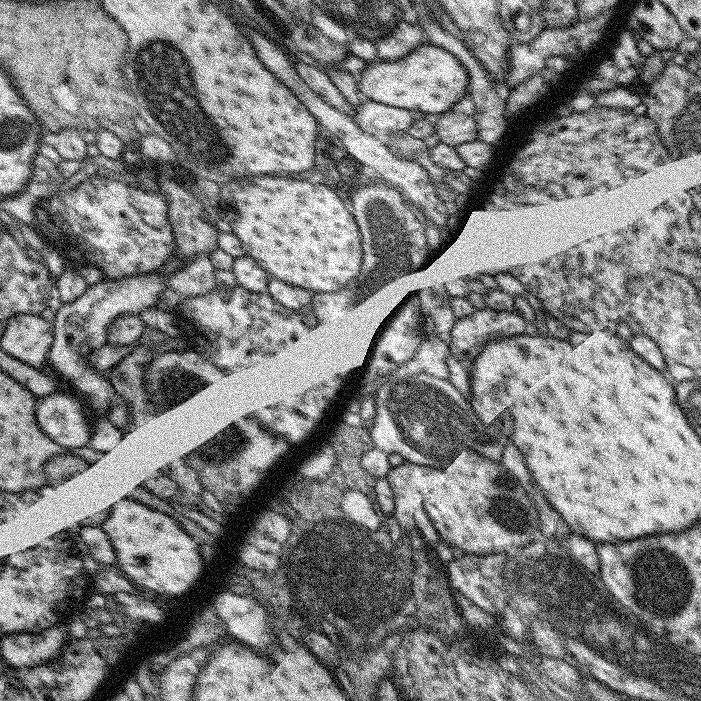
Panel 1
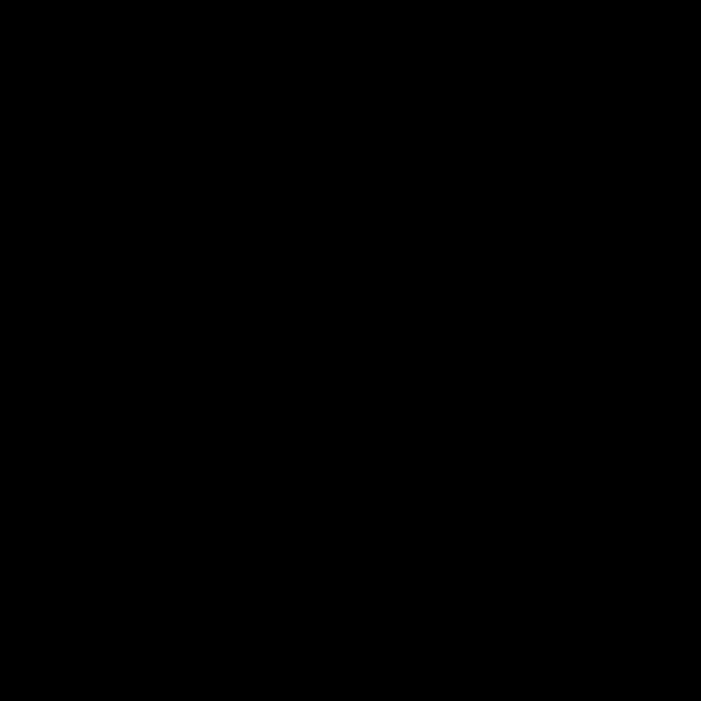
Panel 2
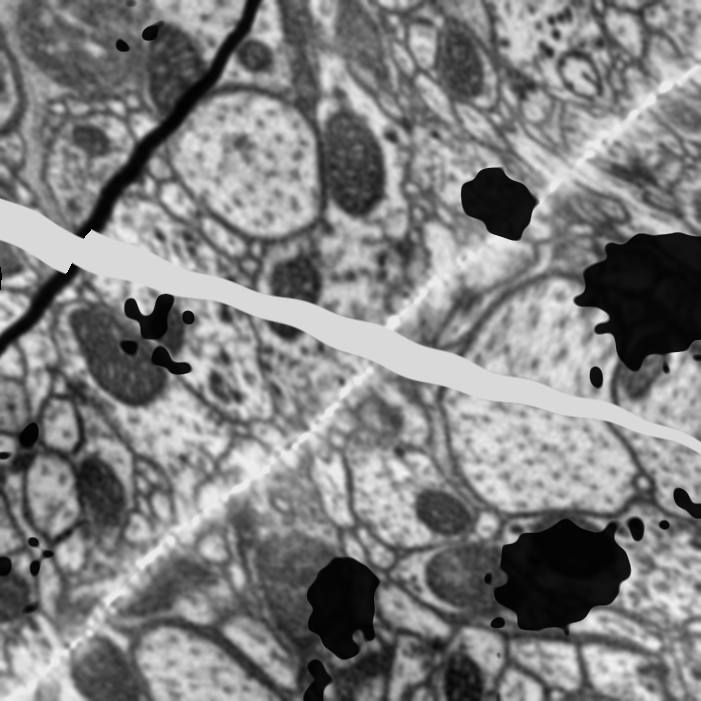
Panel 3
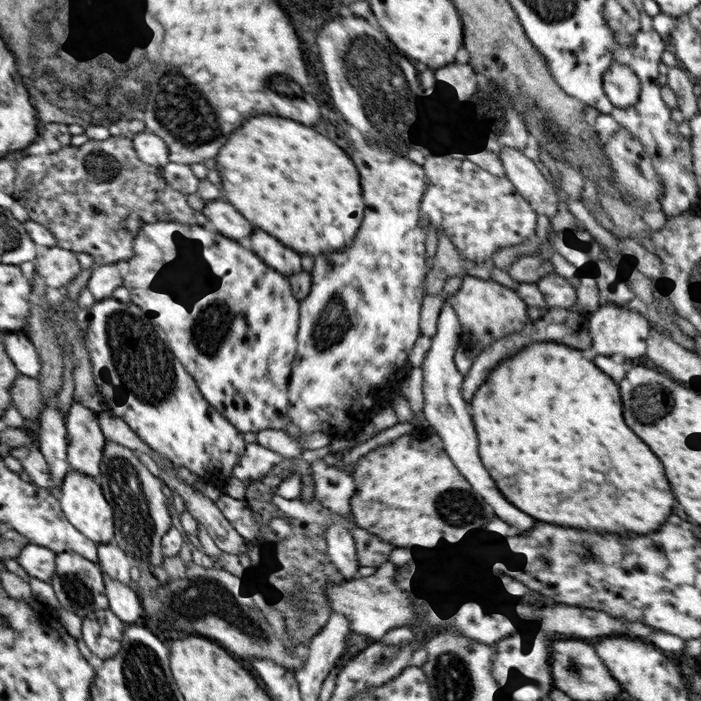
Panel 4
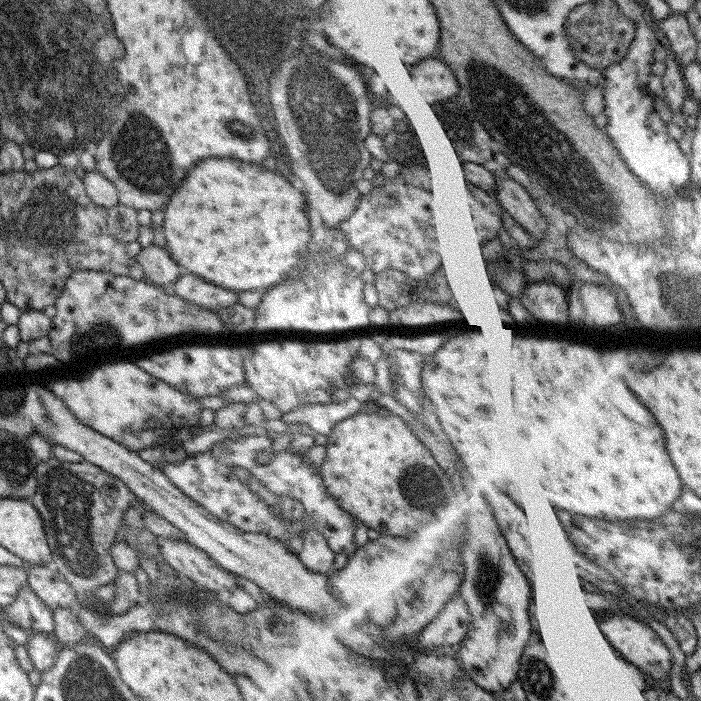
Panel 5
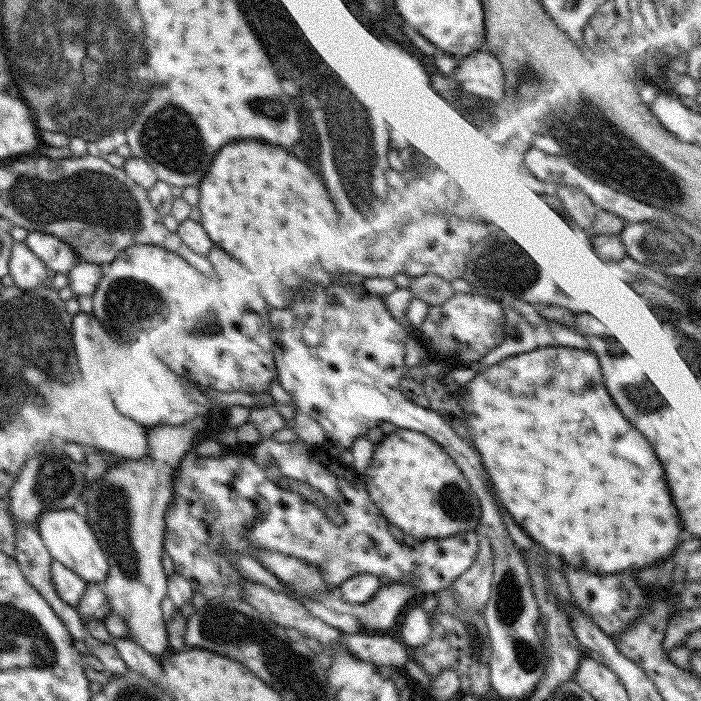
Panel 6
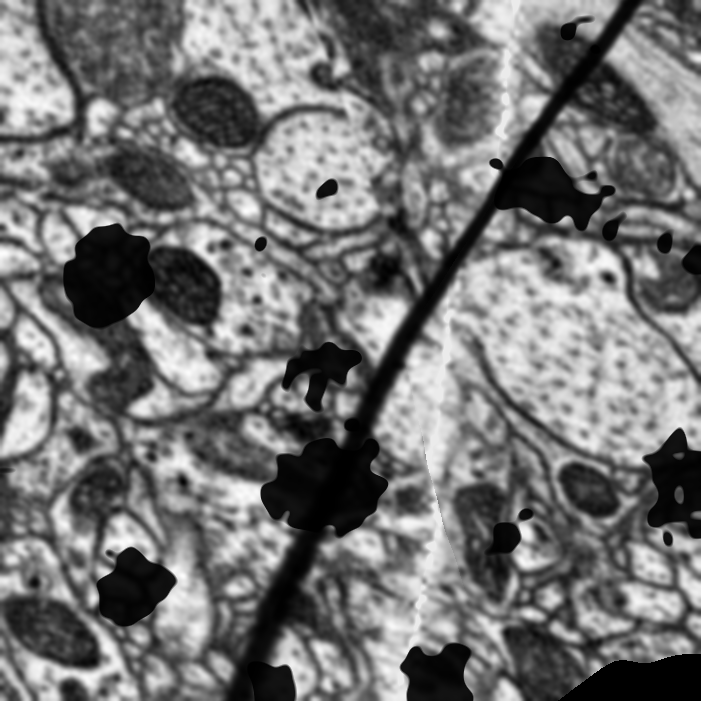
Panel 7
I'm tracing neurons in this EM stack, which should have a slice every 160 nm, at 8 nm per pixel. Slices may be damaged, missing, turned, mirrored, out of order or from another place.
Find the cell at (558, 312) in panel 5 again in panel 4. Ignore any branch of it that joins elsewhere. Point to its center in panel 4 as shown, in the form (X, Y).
(559, 294)

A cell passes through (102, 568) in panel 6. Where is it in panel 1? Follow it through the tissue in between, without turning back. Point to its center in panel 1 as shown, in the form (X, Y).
(158, 554)

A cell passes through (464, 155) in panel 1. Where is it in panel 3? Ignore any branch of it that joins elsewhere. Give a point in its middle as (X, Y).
(483, 130)

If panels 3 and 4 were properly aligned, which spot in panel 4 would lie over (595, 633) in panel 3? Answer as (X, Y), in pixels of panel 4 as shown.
(607, 637)

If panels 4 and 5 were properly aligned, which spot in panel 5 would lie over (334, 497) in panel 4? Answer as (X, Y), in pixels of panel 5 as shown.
(309, 466)

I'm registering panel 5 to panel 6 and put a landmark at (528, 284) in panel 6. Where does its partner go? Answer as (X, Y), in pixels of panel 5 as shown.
(522, 288)

